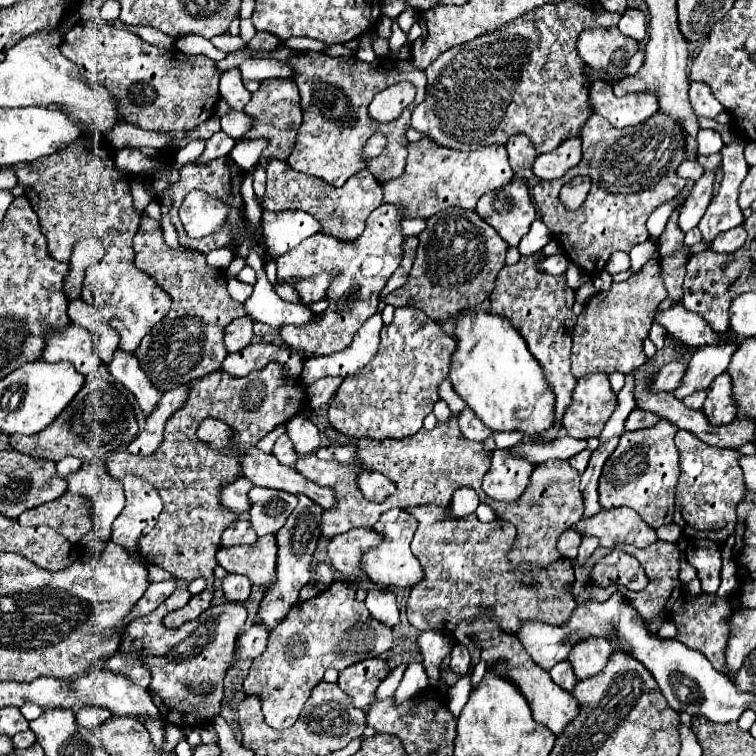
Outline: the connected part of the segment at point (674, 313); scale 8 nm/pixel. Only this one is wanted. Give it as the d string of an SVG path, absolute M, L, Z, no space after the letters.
M674 305L662 313L656 313L656 321L668 329L672 337L686 345L704 347L704 345L718 345L722 341L736 341L736 333L732 329L724 333L716 333L710 329L702 315L688 311L684 305Z

